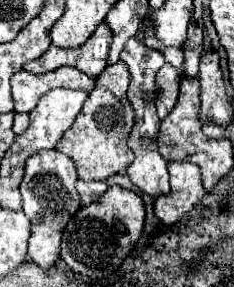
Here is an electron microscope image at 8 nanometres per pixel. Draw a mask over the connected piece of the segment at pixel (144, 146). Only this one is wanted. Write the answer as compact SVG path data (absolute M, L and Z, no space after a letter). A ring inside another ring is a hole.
M131 37L125 43L125 49L121 51L121 61L127 63L129 73L131 73L131 81L129 81L129 91L127 91L127 99L135 111L135 123L133 129L129 133L129 149L135 153L135 161L127 167L127 175L131 179L131 183L151 195L167 195L169 193L169 173L167 173L167 161L161 159L161 155L157 153L157 127L159 127L159 117L157 117L157 109L153 103L157 85L155 85L155 73L161 69L161 65L165 63L161 51L157 49L149 49L143 43L139 43L135 37Z

